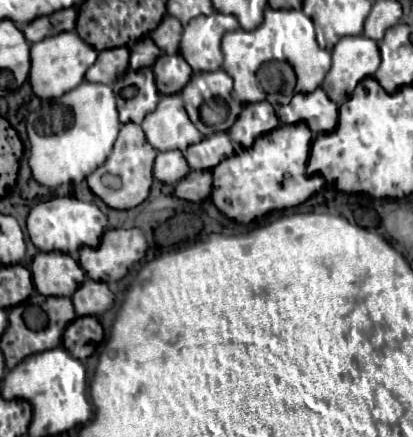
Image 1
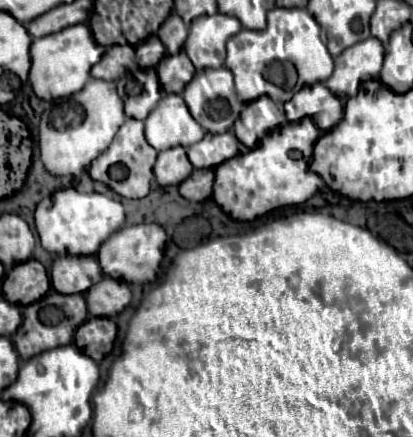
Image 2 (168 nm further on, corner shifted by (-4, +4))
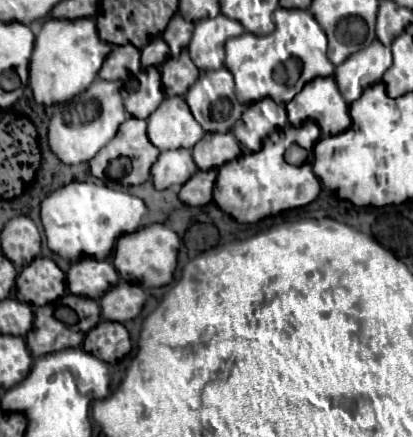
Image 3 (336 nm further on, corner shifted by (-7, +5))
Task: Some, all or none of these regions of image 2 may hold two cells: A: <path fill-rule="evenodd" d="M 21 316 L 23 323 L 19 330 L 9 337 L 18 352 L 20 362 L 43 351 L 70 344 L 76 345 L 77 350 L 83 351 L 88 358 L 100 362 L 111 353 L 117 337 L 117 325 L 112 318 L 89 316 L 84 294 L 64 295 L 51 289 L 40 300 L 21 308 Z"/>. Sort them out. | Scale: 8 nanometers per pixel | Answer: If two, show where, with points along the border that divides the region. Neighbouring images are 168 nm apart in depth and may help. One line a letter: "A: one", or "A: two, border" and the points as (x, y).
A: two, border (89, 317), (75, 329), (73, 343)

